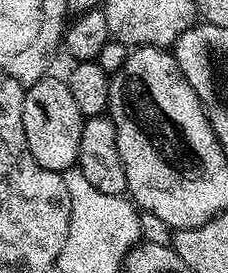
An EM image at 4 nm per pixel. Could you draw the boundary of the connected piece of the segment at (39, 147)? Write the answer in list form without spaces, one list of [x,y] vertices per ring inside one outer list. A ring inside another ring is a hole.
[[[46,77],[25,87],[23,97],[23,133],[31,157],[48,171],[66,171],[77,162],[79,133],[83,116],[71,98],[71,89],[64,78]]]

